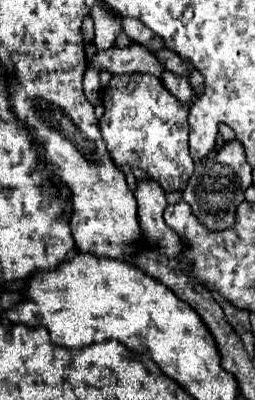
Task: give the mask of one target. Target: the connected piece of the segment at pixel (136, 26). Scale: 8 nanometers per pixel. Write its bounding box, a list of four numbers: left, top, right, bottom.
[121,17,163,51]

